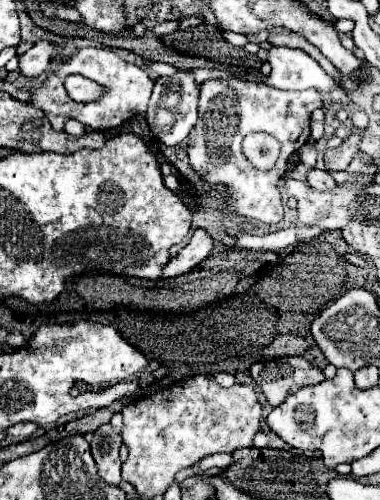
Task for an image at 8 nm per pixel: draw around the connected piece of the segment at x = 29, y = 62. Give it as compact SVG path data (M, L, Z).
M48 42L34 44L28 52L24 52L20 56L20 66L18 66L20 74L26 76L26 78L40 76L42 72L48 70L54 52L56 52L56 46L54 44L48 44Z

